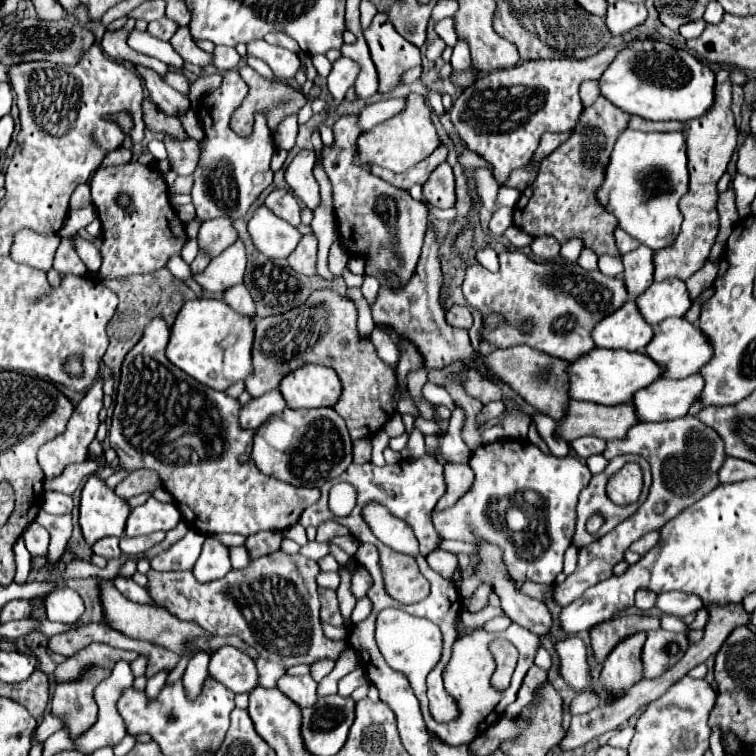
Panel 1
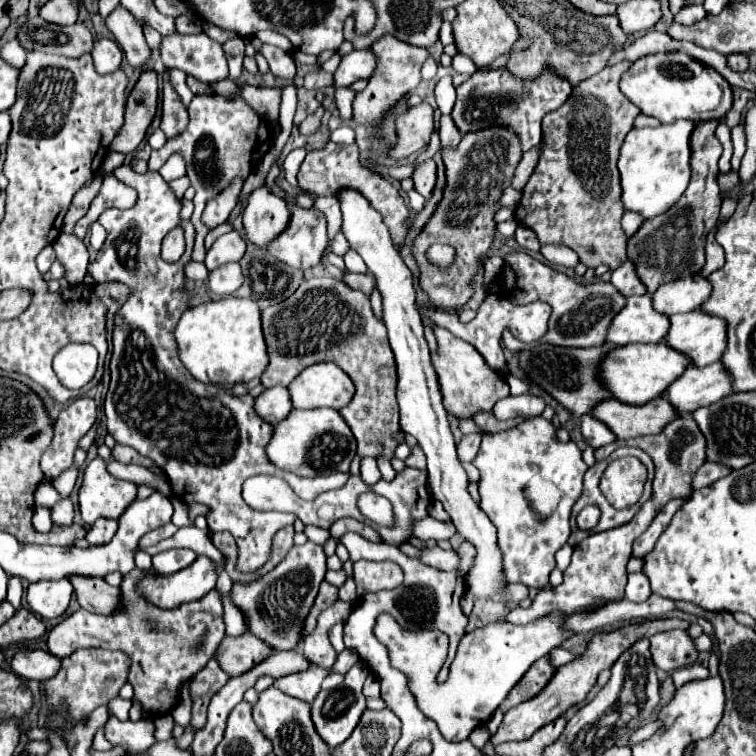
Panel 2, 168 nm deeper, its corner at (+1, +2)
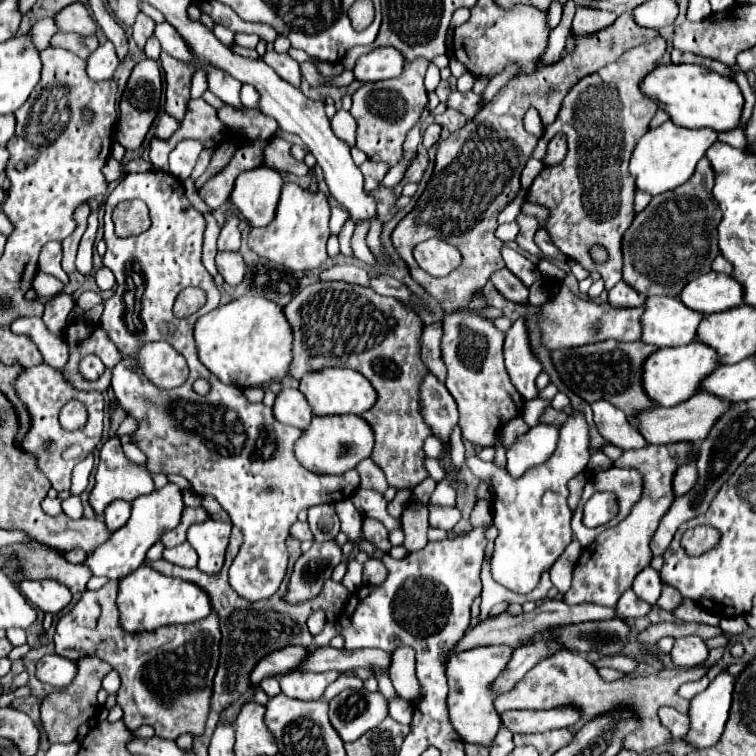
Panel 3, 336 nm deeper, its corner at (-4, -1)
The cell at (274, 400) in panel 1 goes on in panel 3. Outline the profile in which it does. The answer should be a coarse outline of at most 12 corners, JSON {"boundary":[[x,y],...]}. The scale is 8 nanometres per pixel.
{"boundary":[[282,389],[272,405],[280,423],[298,429],[312,419],[298,389]]}

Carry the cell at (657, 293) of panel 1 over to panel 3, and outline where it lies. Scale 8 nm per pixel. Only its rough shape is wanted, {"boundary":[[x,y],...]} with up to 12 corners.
{"boundary":[[710,271],[678,299],[710,315],[742,305],[740,283]]}

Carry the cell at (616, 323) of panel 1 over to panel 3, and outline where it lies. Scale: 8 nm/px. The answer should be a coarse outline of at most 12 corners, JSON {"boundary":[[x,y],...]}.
{"boundary":[[648,297],[640,341],[676,347],[694,341],[702,315],[676,297]]}

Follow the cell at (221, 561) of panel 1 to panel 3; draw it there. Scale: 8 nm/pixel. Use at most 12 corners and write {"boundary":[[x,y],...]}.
{"boundary":[[148,565],[120,581],[130,633],[194,623],[212,613],[194,581]]}

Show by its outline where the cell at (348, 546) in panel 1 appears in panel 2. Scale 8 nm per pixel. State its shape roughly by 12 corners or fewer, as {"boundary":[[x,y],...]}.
{"boundary":[[305,526],[305,536],[315,544],[325,544],[329,530]]}

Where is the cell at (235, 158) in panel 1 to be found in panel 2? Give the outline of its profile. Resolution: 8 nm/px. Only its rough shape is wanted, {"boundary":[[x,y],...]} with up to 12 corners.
{"boundary":[[193,96],[181,152],[195,188],[193,260],[205,260],[209,198],[247,178],[269,150],[267,124],[239,96]]}

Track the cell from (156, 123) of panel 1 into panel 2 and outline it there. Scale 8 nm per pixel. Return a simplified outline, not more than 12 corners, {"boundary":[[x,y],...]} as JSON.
{"boundary":[[143,70],[127,96],[111,150],[129,154],[157,112],[157,74]]}

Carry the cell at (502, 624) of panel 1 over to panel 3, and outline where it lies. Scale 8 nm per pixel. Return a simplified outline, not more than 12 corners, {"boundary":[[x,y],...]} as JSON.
{"boundary":[[680,441],[628,449],[616,467],[644,475],[634,511],[582,549],[568,605],[614,607],[650,563],[650,539],[674,501]]}

